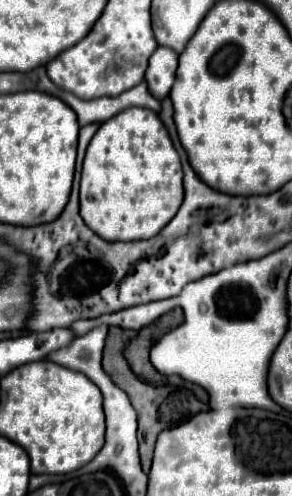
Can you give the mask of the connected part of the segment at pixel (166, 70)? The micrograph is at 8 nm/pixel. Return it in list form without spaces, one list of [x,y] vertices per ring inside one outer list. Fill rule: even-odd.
[[[159,46],[155,54],[149,58],[149,68],[145,72],[149,92],[157,100],[163,100],[169,96],[169,90],[175,80],[175,70],[177,70],[177,54],[171,48]]]

